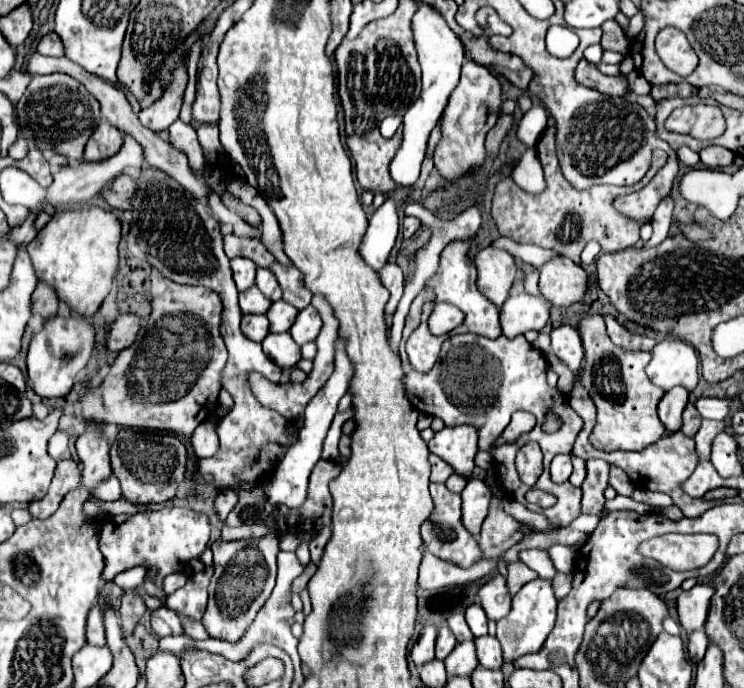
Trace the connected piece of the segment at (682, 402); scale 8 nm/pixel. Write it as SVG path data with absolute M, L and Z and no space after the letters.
M673 387L659 401L659 419L661 419L661 423L665 425L665 429L669 433L679 431L679 427L681 427L681 413L683 413L683 409L687 405L687 399L689 399L689 391L687 389Z

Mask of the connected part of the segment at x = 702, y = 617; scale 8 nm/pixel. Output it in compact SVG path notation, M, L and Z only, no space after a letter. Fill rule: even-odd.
M697 583L691 591L683 591L677 599L679 623L687 633L701 631L707 621L711 597L715 589L711 583Z

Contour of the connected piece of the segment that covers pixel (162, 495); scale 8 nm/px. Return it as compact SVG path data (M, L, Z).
M119 429L111 445L113 475L121 483L125 501L131 503L165 503L175 497L179 483L185 479L189 453L179 435L153 429Z

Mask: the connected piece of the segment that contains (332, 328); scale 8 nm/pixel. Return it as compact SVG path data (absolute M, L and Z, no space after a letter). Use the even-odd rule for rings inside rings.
M313 295L311 305L321 313L323 327L321 327L321 331L319 331L319 335L317 335L317 339L315 339L315 343L317 343L317 355L315 355L315 359L313 359L313 371L309 373L309 377L307 377L303 383L285 383L285 385L279 383L279 385L275 385L275 383L267 381L265 377L261 377L261 375L257 375L257 373L251 373L251 375L249 375L249 383L251 383L251 389L253 389L255 397L257 397L257 401L259 401L263 407L269 407L269 409L281 413L283 417L289 417L289 421L291 421L291 417L297 417L297 415L303 413L303 409L307 407L307 403L315 397L315 393L325 385L325 381L327 381L329 375L333 373L333 353L335 353L335 341L337 341L337 337L339 337L339 335L337 335L337 333L339 333L339 321L333 317L333 307L325 301L325 297Z

